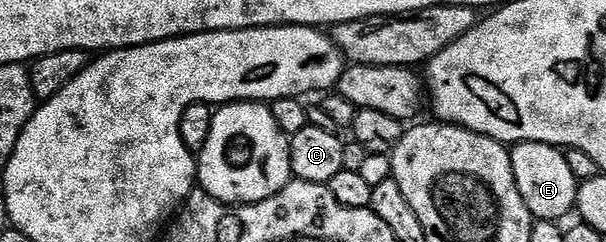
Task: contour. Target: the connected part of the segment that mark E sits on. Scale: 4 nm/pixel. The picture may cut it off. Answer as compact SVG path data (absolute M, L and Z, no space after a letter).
M525 142L516 144L510 149L511 161L513 162L513 178L517 182L517 190L525 202L525 206L531 212L536 221L550 220L552 222L562 221L562 216L572 215L576 207L575 199L579 193L580 181L573 176L564 153L553 144L542 144L541 142Z

